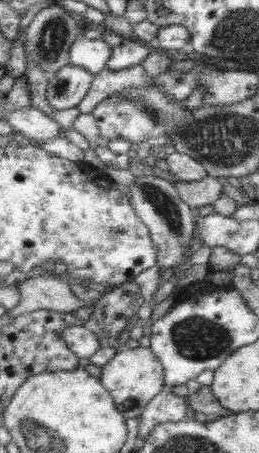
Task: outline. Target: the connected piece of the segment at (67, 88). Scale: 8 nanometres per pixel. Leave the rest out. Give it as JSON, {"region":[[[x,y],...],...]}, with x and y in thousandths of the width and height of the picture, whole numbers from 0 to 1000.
{"region":[[[266,141],[178,177],[174,210],[220,245],[297,236],[351,196],[367,163],[324,148]]]}

